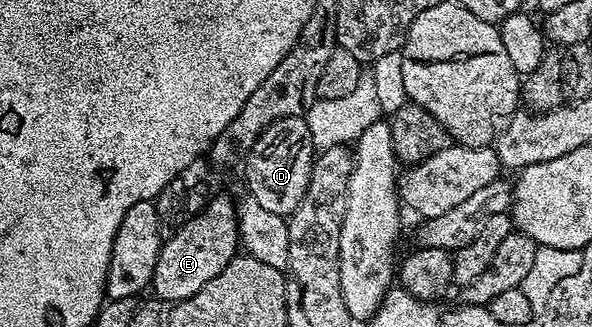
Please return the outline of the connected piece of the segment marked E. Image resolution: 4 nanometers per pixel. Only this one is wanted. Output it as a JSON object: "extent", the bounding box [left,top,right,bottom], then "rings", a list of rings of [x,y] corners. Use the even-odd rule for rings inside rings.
{"extent":[151,195,238,302],"rings":[[[214,195],[205,209],[188,217],[170,236],[161,245],[151,288],[162,301],[176,302],[199,294],[238,255],[237,204]]]}

